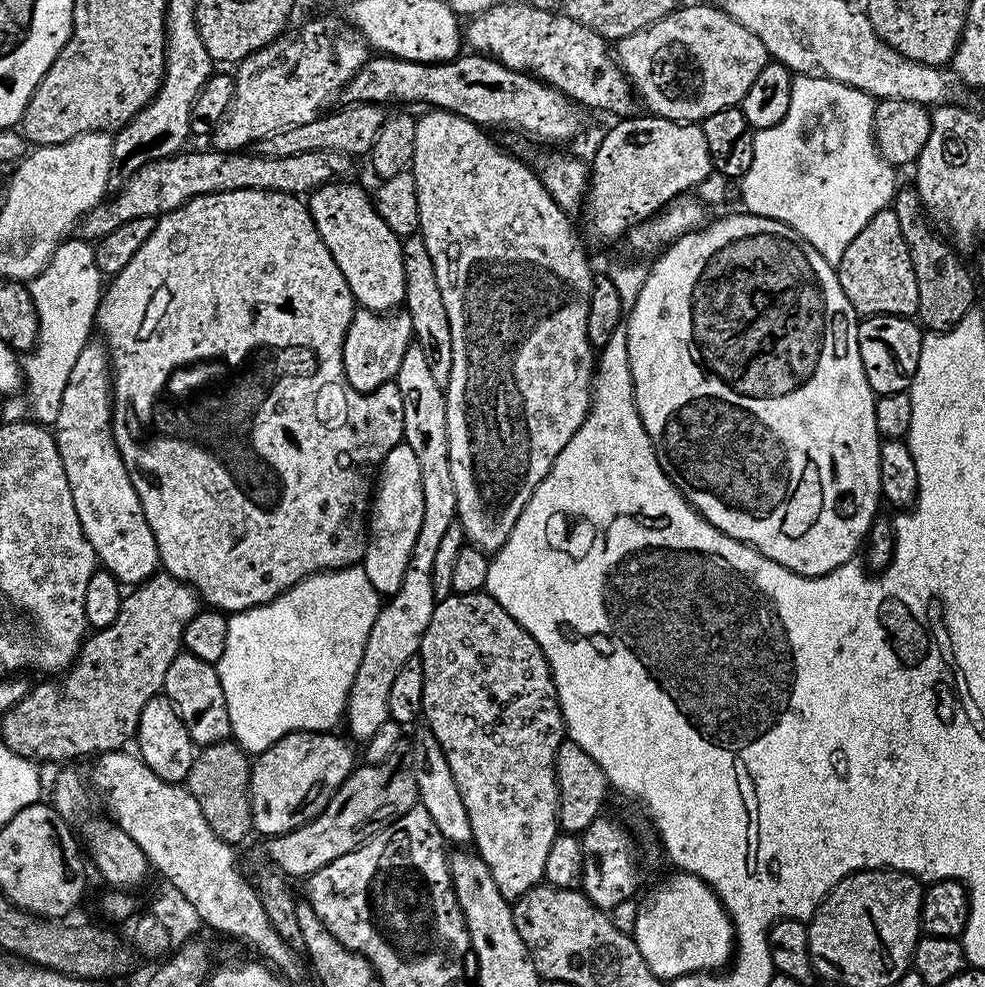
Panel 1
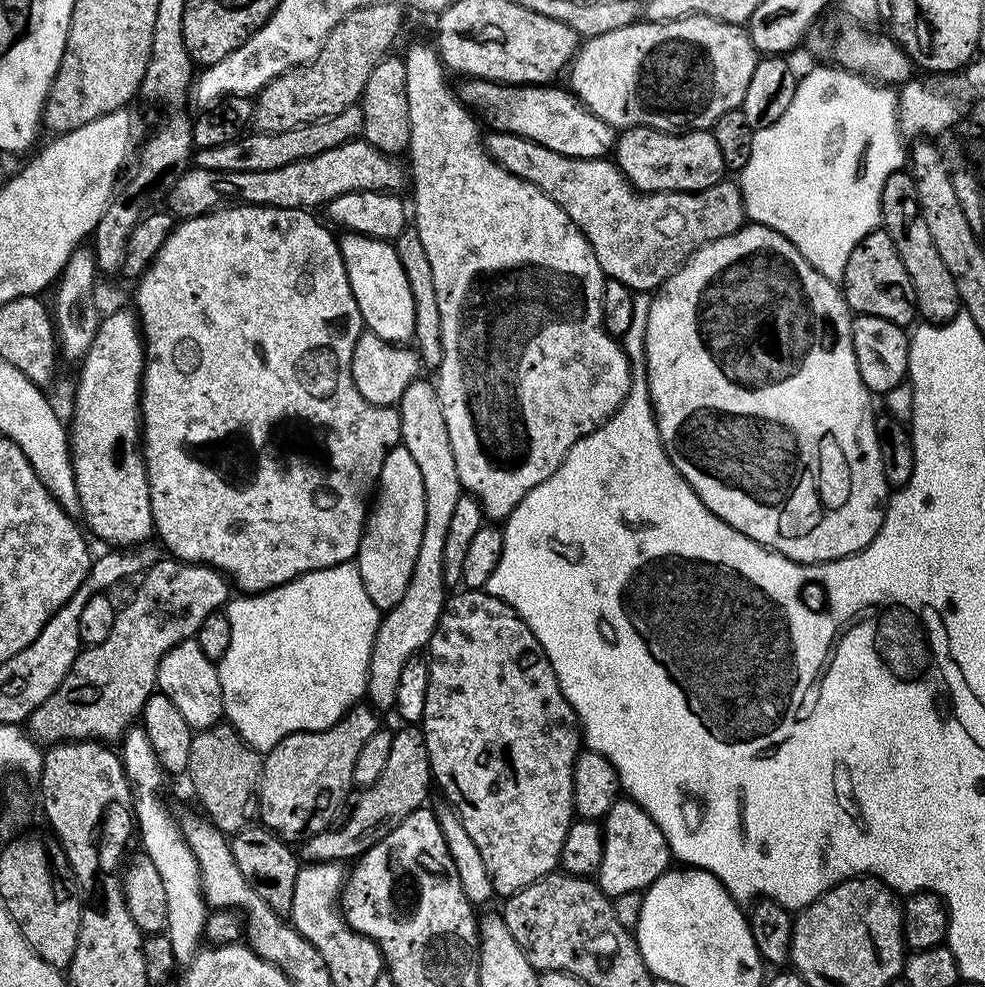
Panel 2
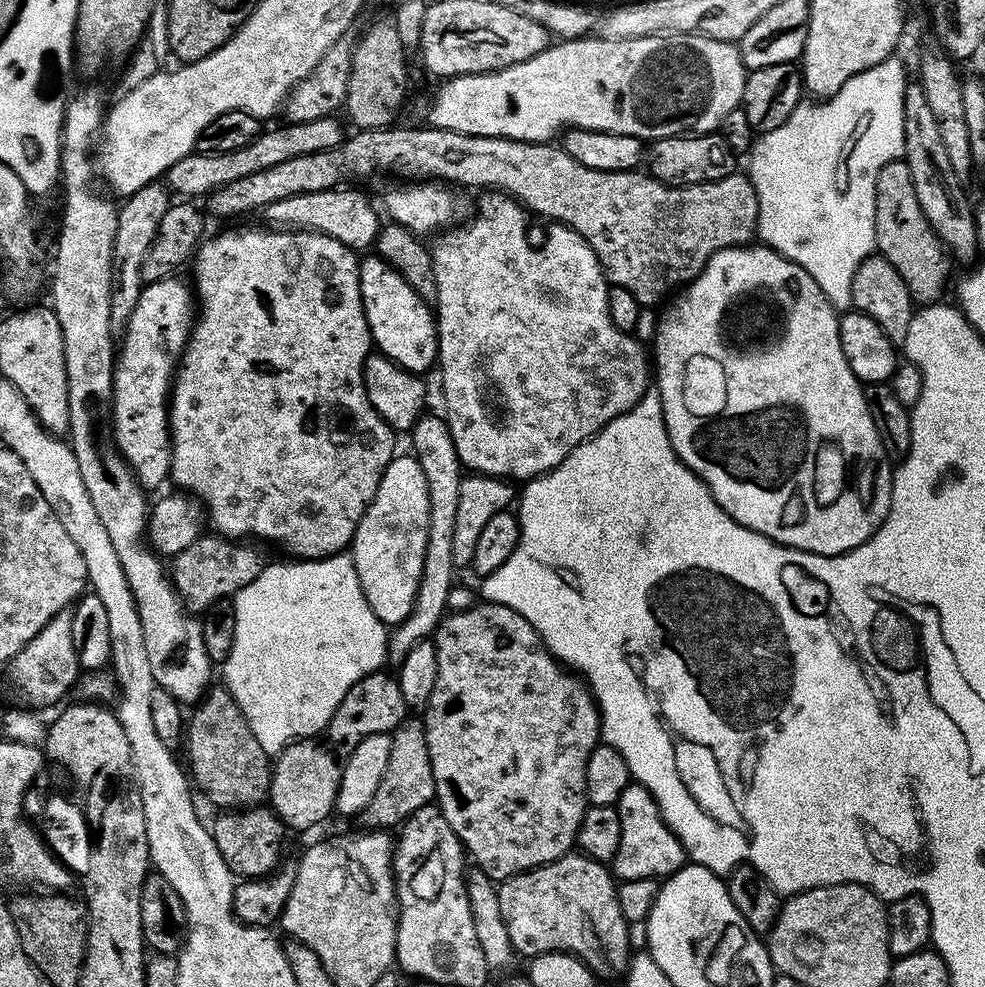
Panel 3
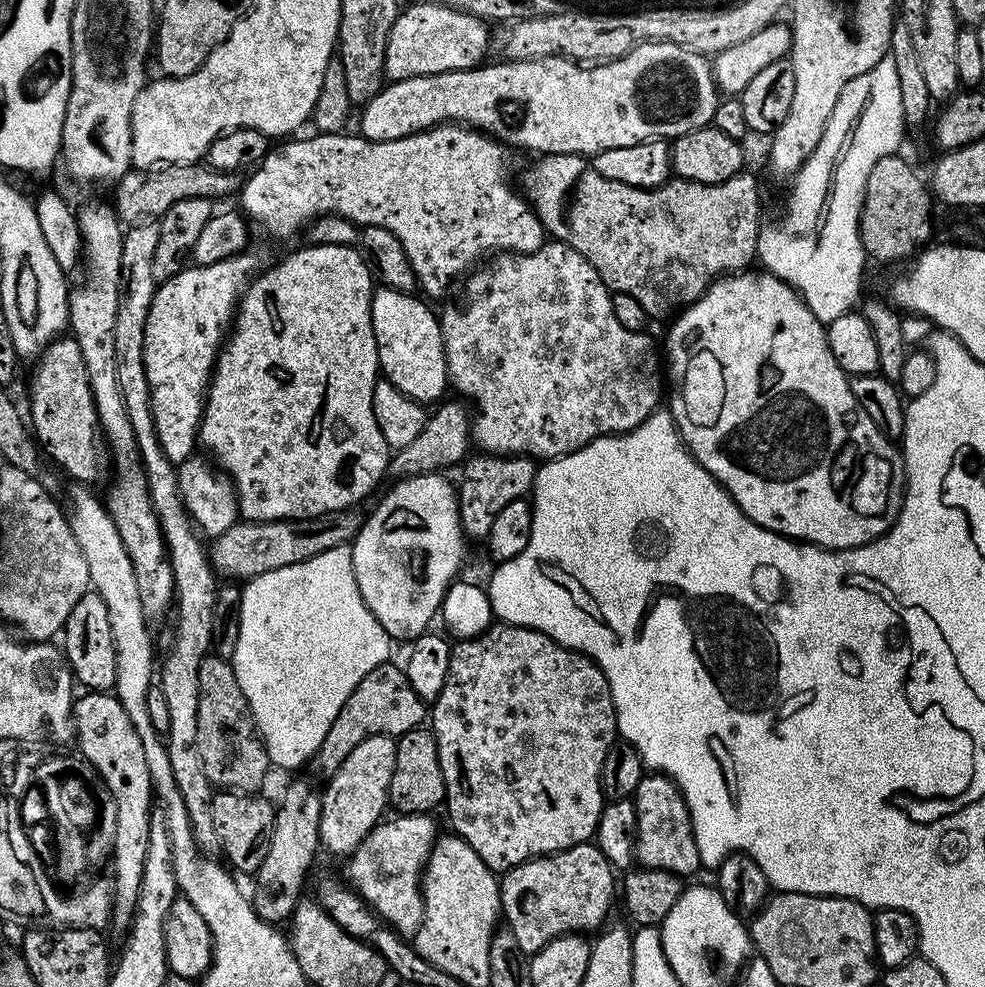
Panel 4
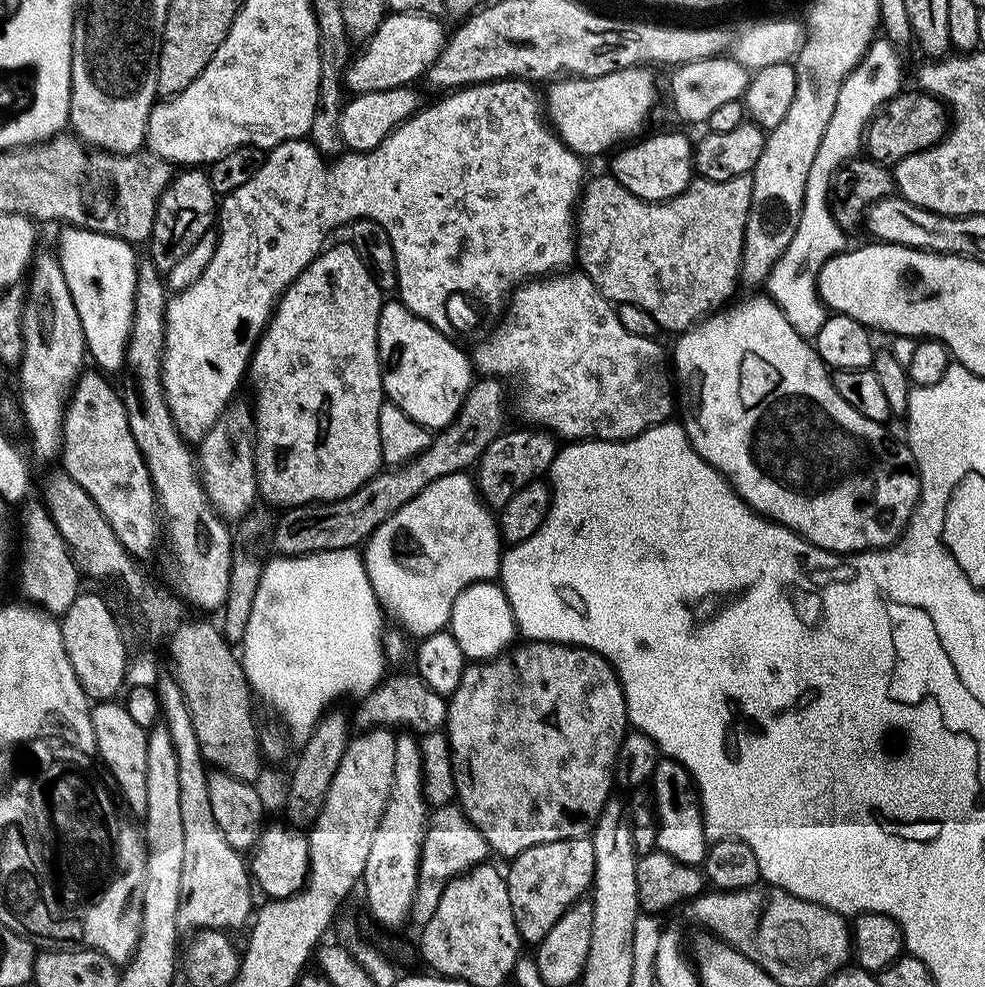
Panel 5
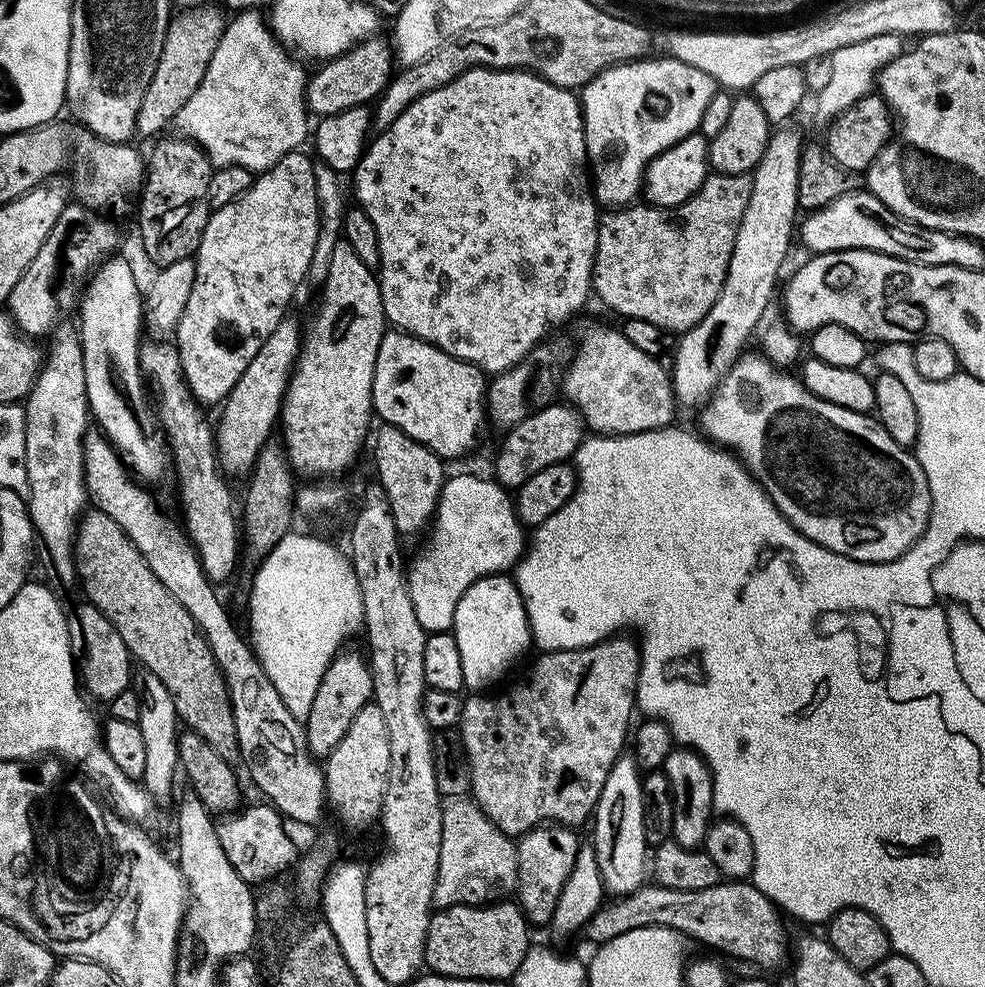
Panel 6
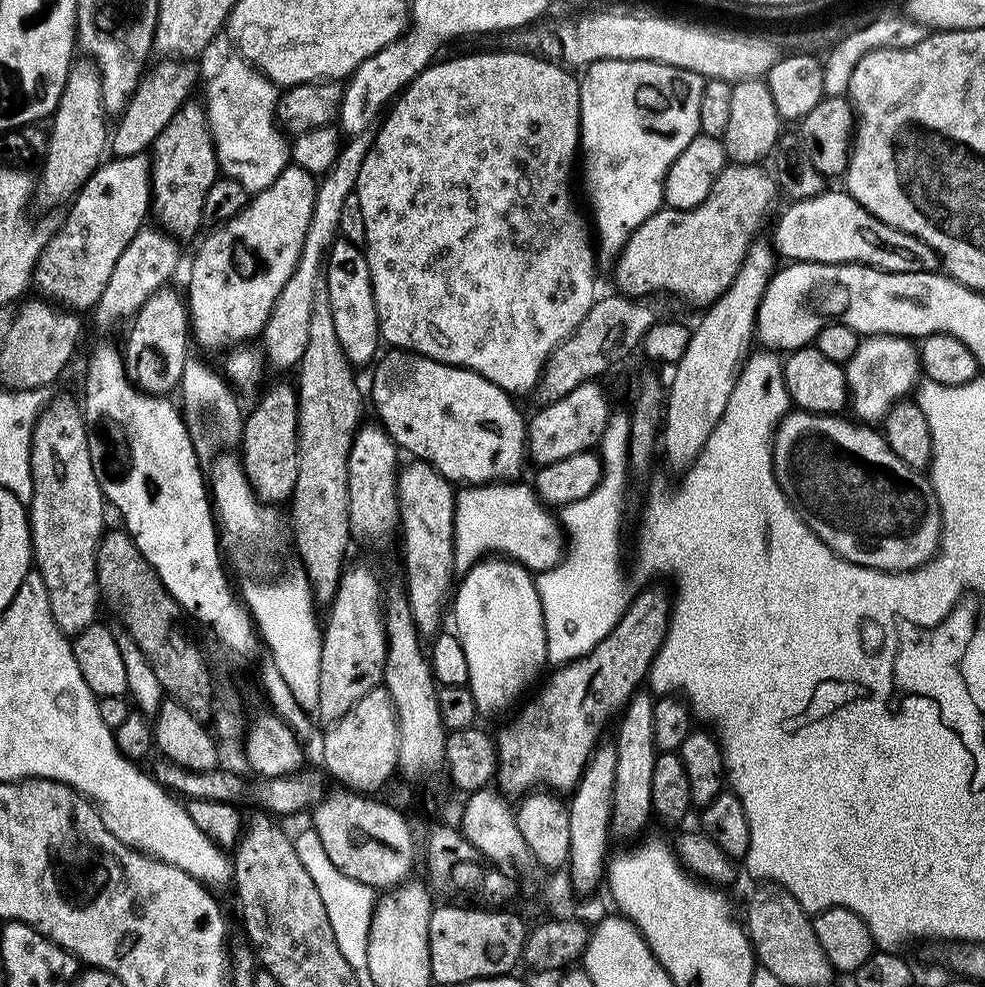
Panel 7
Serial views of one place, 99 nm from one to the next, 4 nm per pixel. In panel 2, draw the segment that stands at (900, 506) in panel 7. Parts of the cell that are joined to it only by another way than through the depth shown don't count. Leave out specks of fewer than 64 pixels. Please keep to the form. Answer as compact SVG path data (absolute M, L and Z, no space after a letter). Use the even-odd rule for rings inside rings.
M755 222L745 223L737 232L731 232L693 252L655 289L648 306L642 364L648 374L648 399L652 413L656 415L660 431L658 440L665 456L719 520L799 564L825 564L828 560L841 560L843 556L852 556L867 548L878 534L886 515L890 483L884 476L883 458L880 457L879 439L876 437L878 420L872 417L874 396L862 382L854 354L853 319L843 291L833 281L814 270L814 266L802 258L800 251L785 236Z

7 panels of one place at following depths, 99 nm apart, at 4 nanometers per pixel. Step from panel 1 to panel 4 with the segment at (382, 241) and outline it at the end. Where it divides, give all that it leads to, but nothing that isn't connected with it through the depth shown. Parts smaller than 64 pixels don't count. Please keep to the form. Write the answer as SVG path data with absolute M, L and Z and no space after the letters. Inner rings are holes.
M377 287L372 293L372 325L383 379L398 386L412 400L428 406L431 400L439 401L443 392L449 391L450 381L440 321L437 313L432 313L423 302L416 294Z

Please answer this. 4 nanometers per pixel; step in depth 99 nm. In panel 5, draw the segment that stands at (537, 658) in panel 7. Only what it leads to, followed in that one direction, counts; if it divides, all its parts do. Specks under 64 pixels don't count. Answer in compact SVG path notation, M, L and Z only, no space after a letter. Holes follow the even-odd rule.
M496 582L469 584L466 590L462 590L462 594L458 594L454 602L450 630L454 638L458 638L458 646L462 646L464 657L472 662L490 660L493 656L500 655L518 636L510 602L504 589Z

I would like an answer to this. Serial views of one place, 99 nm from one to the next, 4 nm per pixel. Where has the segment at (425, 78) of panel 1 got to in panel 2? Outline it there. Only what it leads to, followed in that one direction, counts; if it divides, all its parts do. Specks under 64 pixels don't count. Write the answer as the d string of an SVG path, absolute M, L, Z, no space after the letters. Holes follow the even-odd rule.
M464 78L459 81L458 95L460 100L473 113L481 114L488 119L488 128L497 132L509 132L518 134L522 138L530 138L538 142L538 146L546 146L546 150L555 150L557 154L566 154L570 158L586 158L587 160L598 160L607 157L616 147L617 129L612 128L598 114L594 114L583 104L577 96L565 87L552 88L556 86L517 86L515 84L498 84L494 80L477 80L475 78Z

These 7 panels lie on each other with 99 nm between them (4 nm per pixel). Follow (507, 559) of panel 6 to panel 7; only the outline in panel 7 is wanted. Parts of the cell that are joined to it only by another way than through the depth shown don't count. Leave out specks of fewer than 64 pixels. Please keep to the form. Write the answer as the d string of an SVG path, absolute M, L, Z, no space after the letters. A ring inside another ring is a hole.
M520 482L478 484L464 486L457 491L454 510L454 562L457 573L467 572L489 554L512 560L533 574L550 570L564 557L566 537L559 519L536 497L536 489L531 483L516 483Z

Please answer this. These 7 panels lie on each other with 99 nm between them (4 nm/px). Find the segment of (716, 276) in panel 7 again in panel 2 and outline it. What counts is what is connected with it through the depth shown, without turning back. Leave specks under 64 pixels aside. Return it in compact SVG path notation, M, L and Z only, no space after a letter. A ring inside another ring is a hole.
M495 130L487 133L486 147L503 168L510 170L510 174L538 186L538 190L558 202L590 242L605 277L622 282L636 294L648 294L659 288L693 252L737 232L746 220L739 187L733 181L731 184L728 178L701 192L639 192L633 188L631 180L620 173L619 166L608 158L570 158L555 150L546 150L546 146L538 146L538 142L530 138ZM363 138L346 142L342 146L334 146L334 150L322 150L322 154L314 154L302 158L298 162L290 162L290 166L278 166L278 170L202 170L189 166L175 184L167 189L167 211L175 214L180 220L189 220L207 212L213 212L221 206L241 204L257 204L258 206L274 206L275 208L302 208L305 210L323 209L334 198L342 198L342 194L351 192L394 192L406 184L406 168L394 156L388 156L382 150L370 146Z

